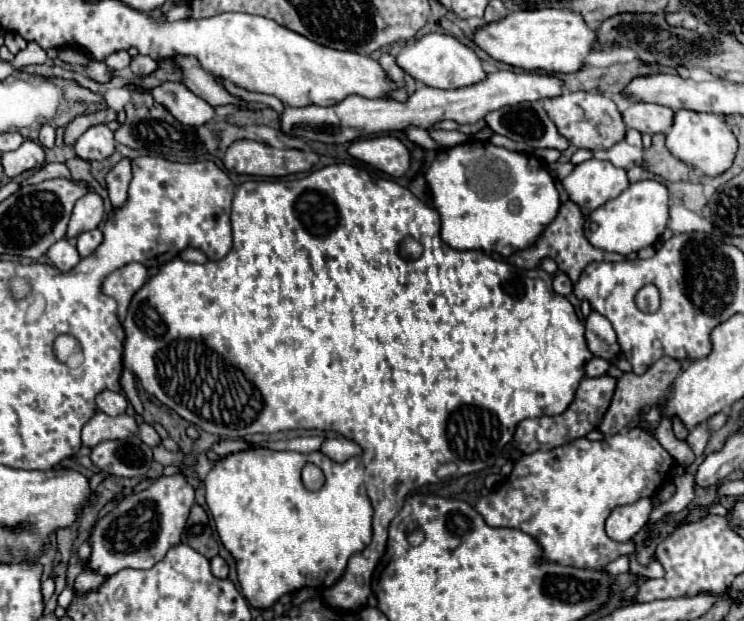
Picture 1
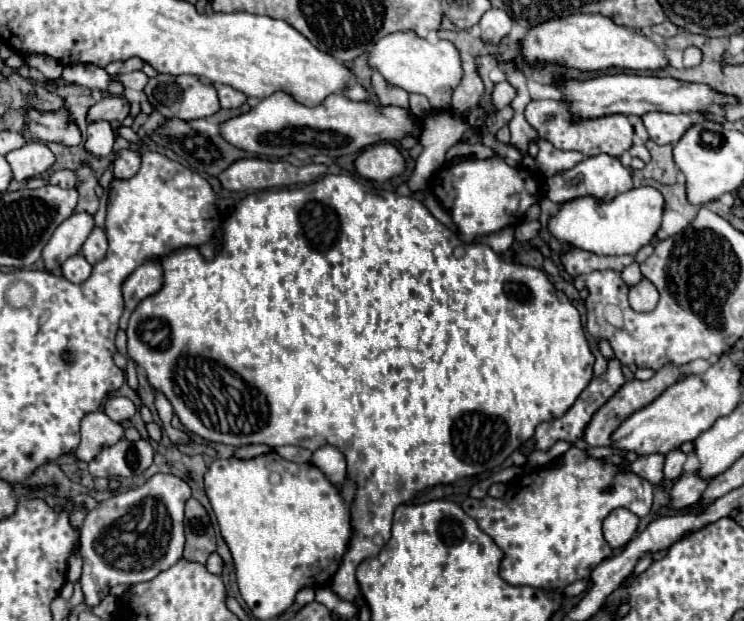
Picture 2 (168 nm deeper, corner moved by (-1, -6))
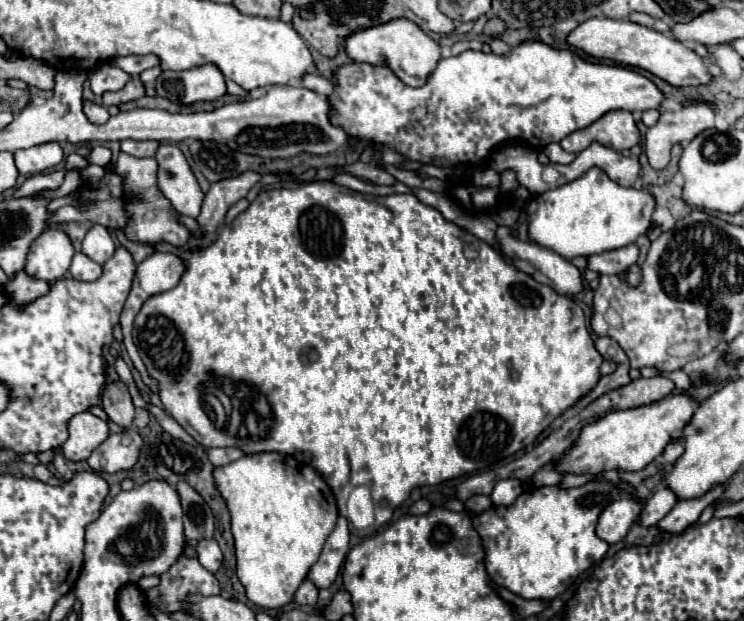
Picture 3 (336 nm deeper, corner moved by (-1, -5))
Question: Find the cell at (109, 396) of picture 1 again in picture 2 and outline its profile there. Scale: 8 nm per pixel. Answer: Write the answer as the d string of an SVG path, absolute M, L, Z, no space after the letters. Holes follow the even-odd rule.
M109 396L103 404L103 412L115 420L115 422L123 422L123 420L129 420L133 418L133 414L137 412L135 404L129 400L129 398L123 398L123 396Z

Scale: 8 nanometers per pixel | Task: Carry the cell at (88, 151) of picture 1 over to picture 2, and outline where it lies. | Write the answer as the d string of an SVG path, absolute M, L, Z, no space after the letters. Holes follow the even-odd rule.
M93 122L87 126L87 138L85 138L85 150L93 154L95 158L107 158L113 152L115 136L109 126L109 122Z

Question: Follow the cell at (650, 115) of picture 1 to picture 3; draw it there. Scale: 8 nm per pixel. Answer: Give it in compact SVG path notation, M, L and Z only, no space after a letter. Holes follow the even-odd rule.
M709 103L683 105L675 113L663 113L655 127L647 131L645 153L653 169L665 169L673 143L689 143L701 131L711 129L715 123L715 111Z

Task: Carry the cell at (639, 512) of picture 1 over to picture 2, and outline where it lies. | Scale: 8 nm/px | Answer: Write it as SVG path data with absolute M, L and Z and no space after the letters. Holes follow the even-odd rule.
M617 508L603 520L603 536L615 550L623 548L637 534L637 528L639 518L627 508Z

